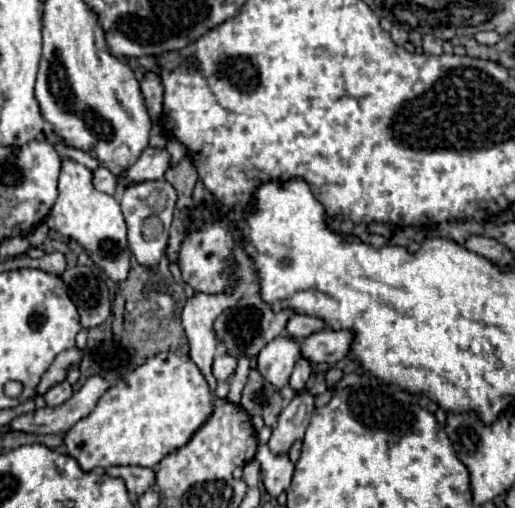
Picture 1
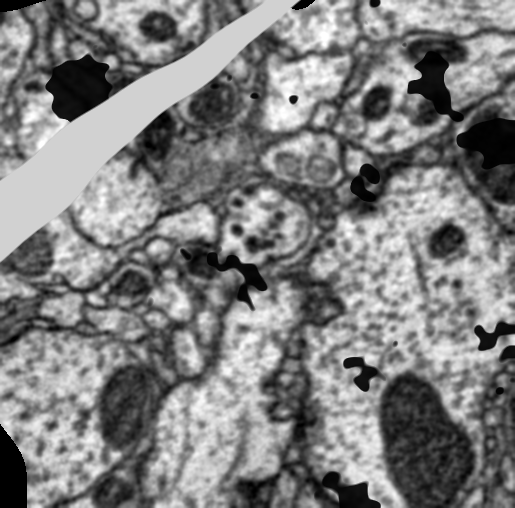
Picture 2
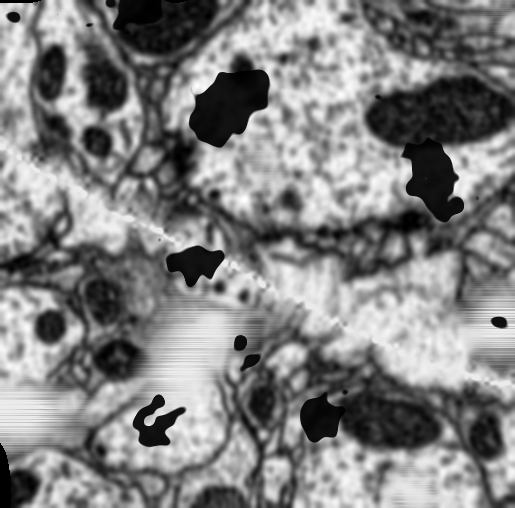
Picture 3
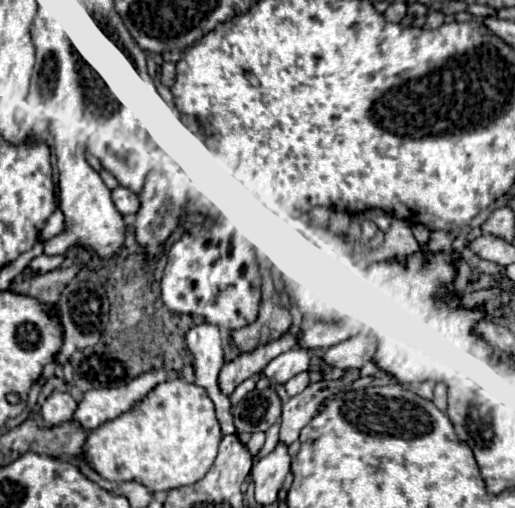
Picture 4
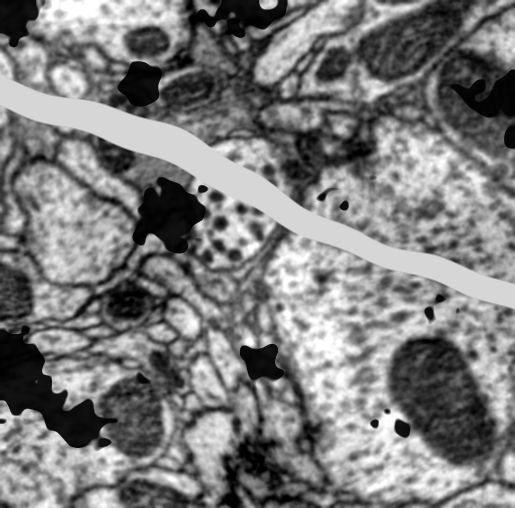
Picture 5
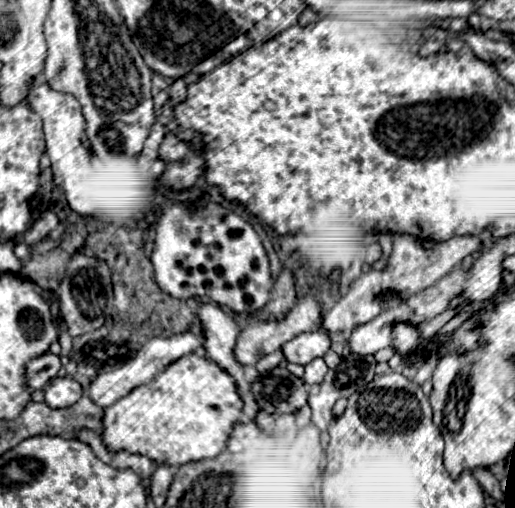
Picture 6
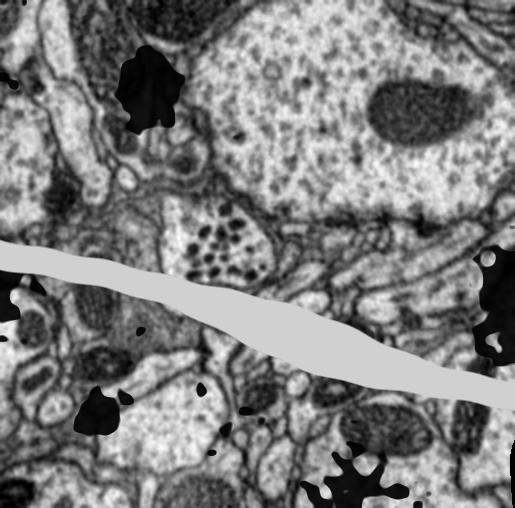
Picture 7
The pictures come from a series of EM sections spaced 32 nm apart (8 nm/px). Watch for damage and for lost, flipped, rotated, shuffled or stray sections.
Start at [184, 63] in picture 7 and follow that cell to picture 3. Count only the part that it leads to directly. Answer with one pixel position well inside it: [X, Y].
[158, 88]

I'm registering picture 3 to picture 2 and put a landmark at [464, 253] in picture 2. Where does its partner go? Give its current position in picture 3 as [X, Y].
[256, 51]

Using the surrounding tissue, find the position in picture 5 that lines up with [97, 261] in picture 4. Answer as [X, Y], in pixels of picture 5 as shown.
[236, 82]

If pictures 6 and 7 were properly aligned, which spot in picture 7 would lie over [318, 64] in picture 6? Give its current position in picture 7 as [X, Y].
[320, 14]

